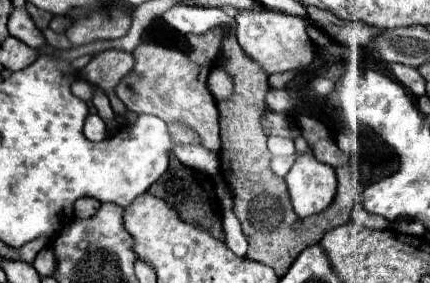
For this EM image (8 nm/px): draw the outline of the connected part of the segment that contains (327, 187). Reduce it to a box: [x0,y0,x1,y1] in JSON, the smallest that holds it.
[285,156,336,218]

